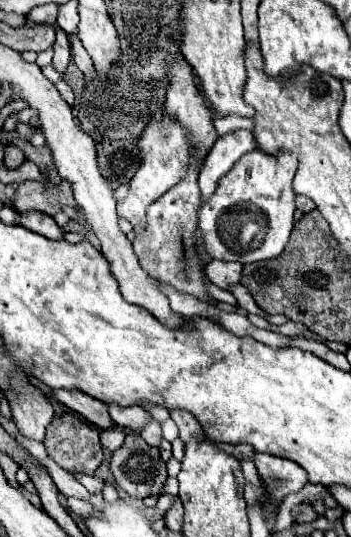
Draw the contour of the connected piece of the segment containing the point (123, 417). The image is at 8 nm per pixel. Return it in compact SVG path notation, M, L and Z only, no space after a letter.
M110 404L108 408L110 408L110 416L112 416L114 424L120 428L128 428L132 432L142 432L144 426L152 420L150 412L146 412L142 406L122 408L118 404Z

